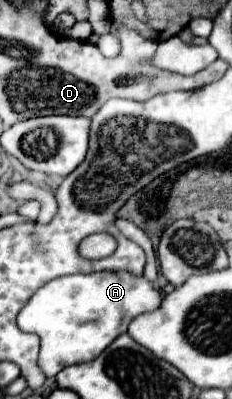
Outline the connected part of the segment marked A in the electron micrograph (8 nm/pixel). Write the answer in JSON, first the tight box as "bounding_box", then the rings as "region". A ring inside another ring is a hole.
{"bounding_box":[17,270,163,378],"region":[[[125,270],[61,276],[35,292],[19,312],[17,326],[41,338],[39,366],[47,378],[53,378],[71,364],[97,358],[119,334],[127,332],[135,316],[157,310],[159,302],[163,302],[163,296],[155,282],[149,282],[145,276],[127,274]]]}

